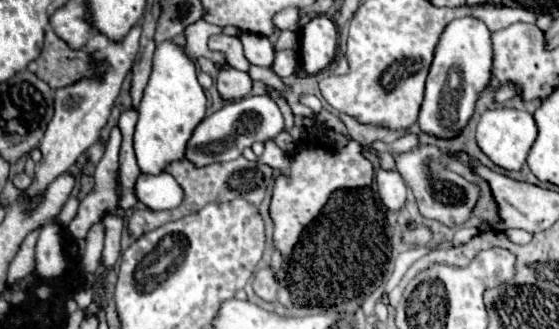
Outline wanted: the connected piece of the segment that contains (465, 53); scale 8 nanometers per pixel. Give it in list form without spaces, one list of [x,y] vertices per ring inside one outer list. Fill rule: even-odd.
[[[475,18],[453,20],[441,34],[435,50],[435,60],[427,76],[425,100],[421,104],[417,120],[421,132],[445,140],[459,136],[475,112],[477,98],[487,90],[491,82],[491,64],[493,50],[487,26]]]

